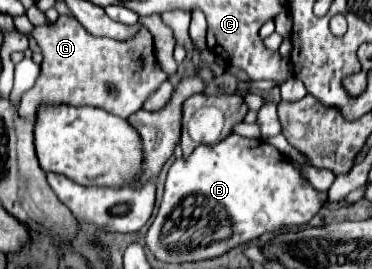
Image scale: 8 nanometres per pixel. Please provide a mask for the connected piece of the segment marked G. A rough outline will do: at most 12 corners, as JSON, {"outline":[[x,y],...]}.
{"outline":[[74,16],[30,32],[42,50],[18,110],[42,102],[128,118],[168,76],[152,34],[90,36]]}

